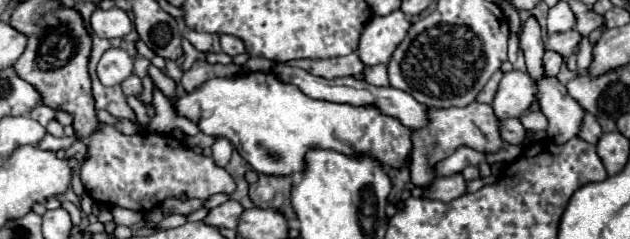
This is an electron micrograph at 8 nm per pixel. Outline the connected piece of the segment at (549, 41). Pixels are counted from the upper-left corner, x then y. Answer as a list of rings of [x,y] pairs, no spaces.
[[[575,29],[565,33],[553,33],[553,35],[547,35],[545,49],[557,51],[561,57],[569,57],[571,53],[579,51],[579,41],[581,41],[581,35]]]

